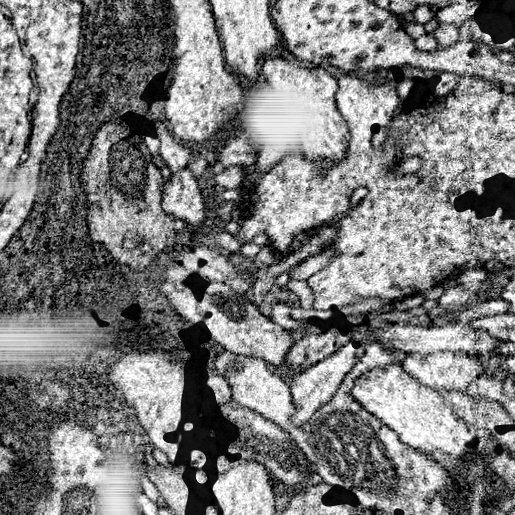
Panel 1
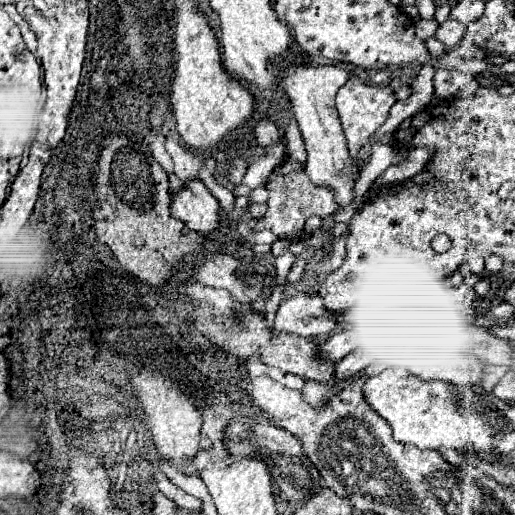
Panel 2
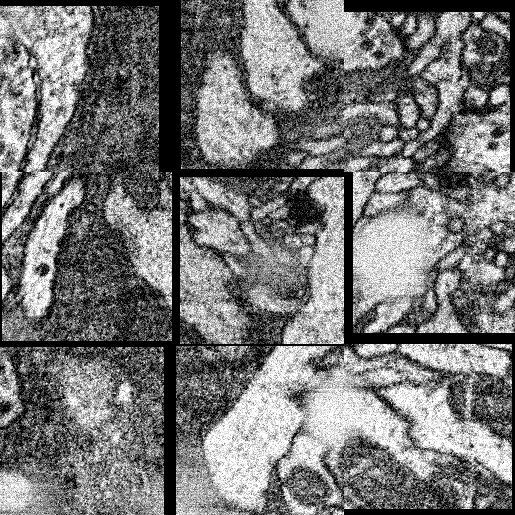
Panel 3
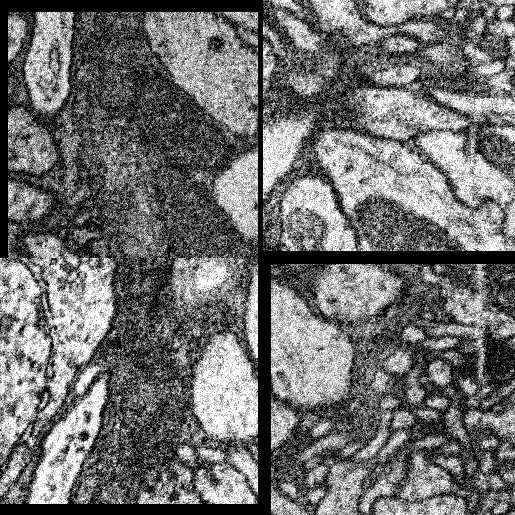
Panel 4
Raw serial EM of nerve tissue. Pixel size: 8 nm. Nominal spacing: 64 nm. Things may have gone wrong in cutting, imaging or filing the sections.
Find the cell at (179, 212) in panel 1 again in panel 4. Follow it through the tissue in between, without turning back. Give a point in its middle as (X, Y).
(226, 490)

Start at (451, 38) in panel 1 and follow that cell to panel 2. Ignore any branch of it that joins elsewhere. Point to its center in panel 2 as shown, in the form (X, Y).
(451, 29)

